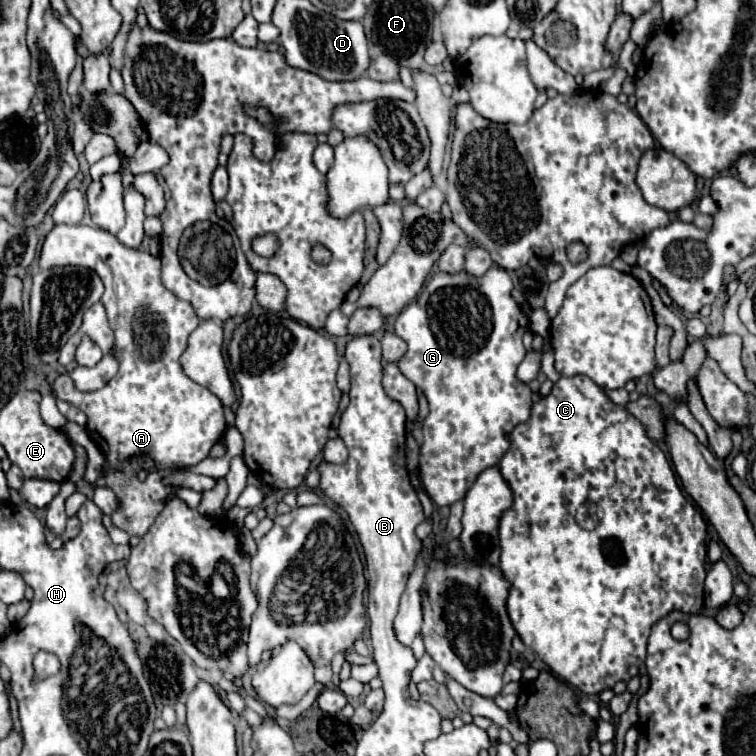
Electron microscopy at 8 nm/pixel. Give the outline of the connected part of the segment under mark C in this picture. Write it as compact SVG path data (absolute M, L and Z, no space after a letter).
M586 375L560 377L552 387L550 395L540 399L532 407L532 417L520 423L510 435L510 449L500 461L500 471L514 491L514 505L500 519L500 569L504 577L512 583L508 595L508 615L514 629L526 647L532 647L540 659L552 669L554 675L564 679L582 695L600 695L604 689L612 689L618 681L630 681L640 673L646 661L646 639L654 621L662 619L670 611L682 611L688 615L698 615L704 611L704 579L706 579L706 533L708 525L702 511L690 503L680 491L672 467L662 453L662 449L646 437L642 423L632 417L624 407L612 403L606 393Z

